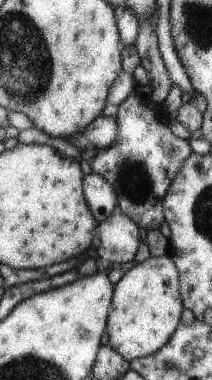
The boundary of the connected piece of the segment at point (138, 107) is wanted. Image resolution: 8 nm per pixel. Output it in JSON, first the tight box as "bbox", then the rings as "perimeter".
{"bbox":[92,91,192,231],"perimeter":[[[136,91],[119,104],[117,115],[118,137],[108,149],[102,149],[94,157],[92,172],[103,177],[114,189],[118,209],[128,215],[139,228],[146,231],[160,230],[168,223],[164,212],[164,198],[167,197],[172,179],[180,171],[182,163],[192,155],[192,143],[181,139],[172,131],[172,119],[175,115],[168,113],[164,102],[144,100]]]}

